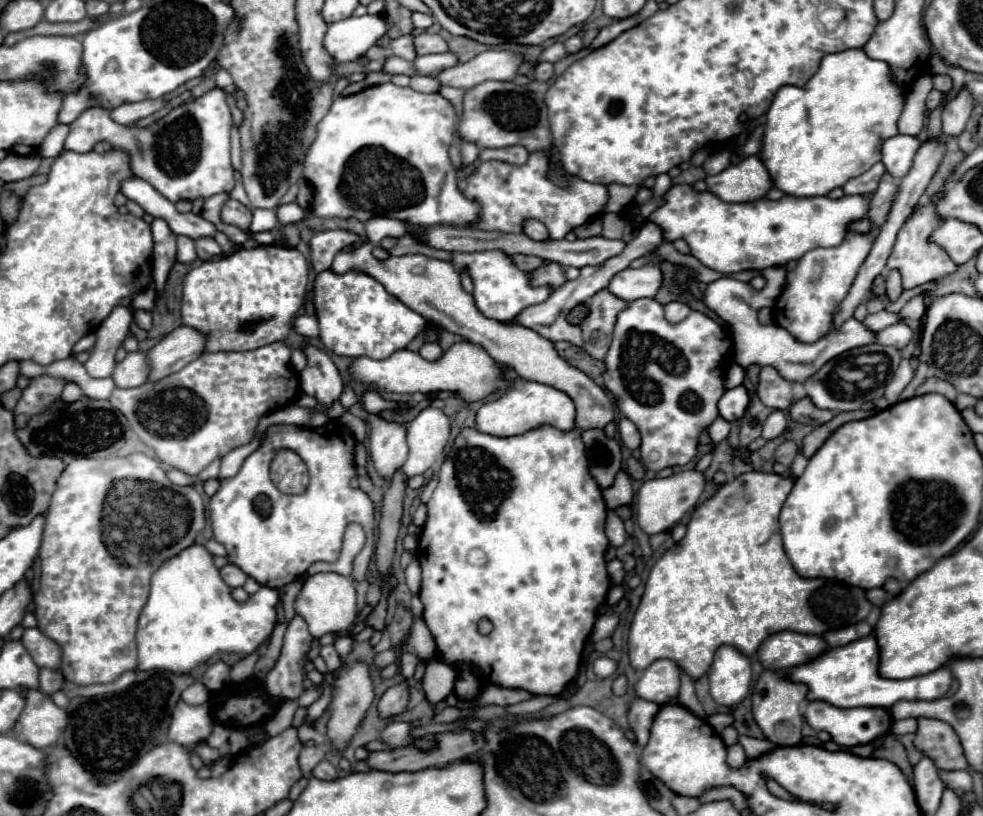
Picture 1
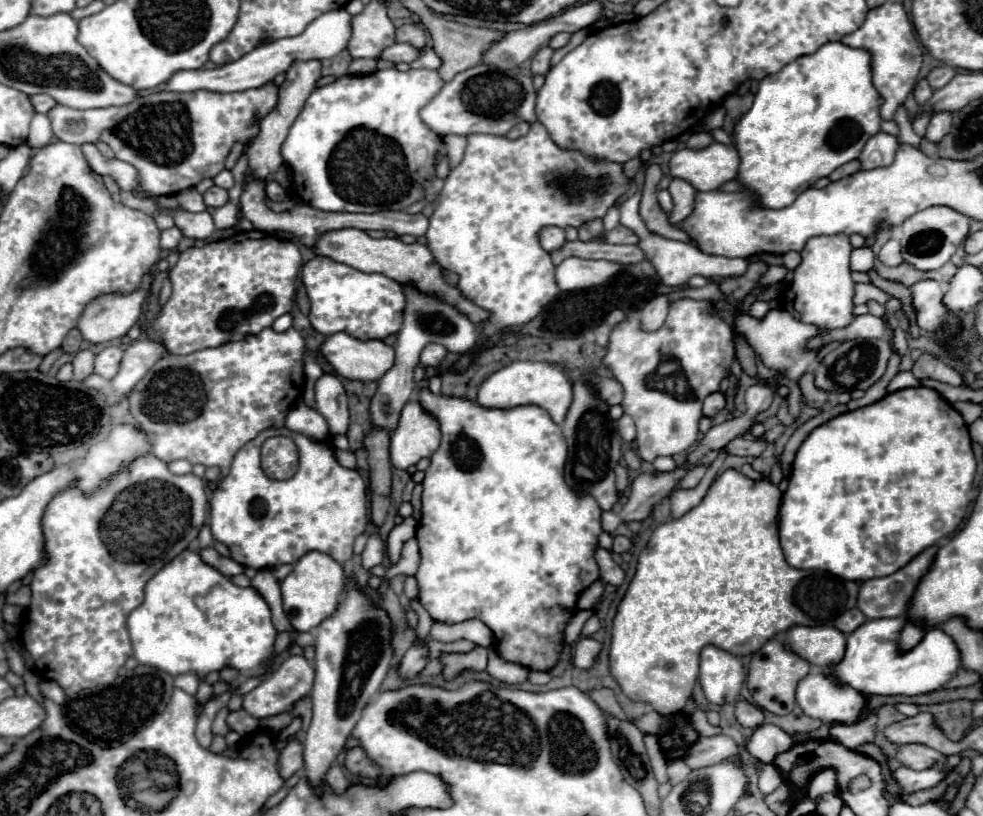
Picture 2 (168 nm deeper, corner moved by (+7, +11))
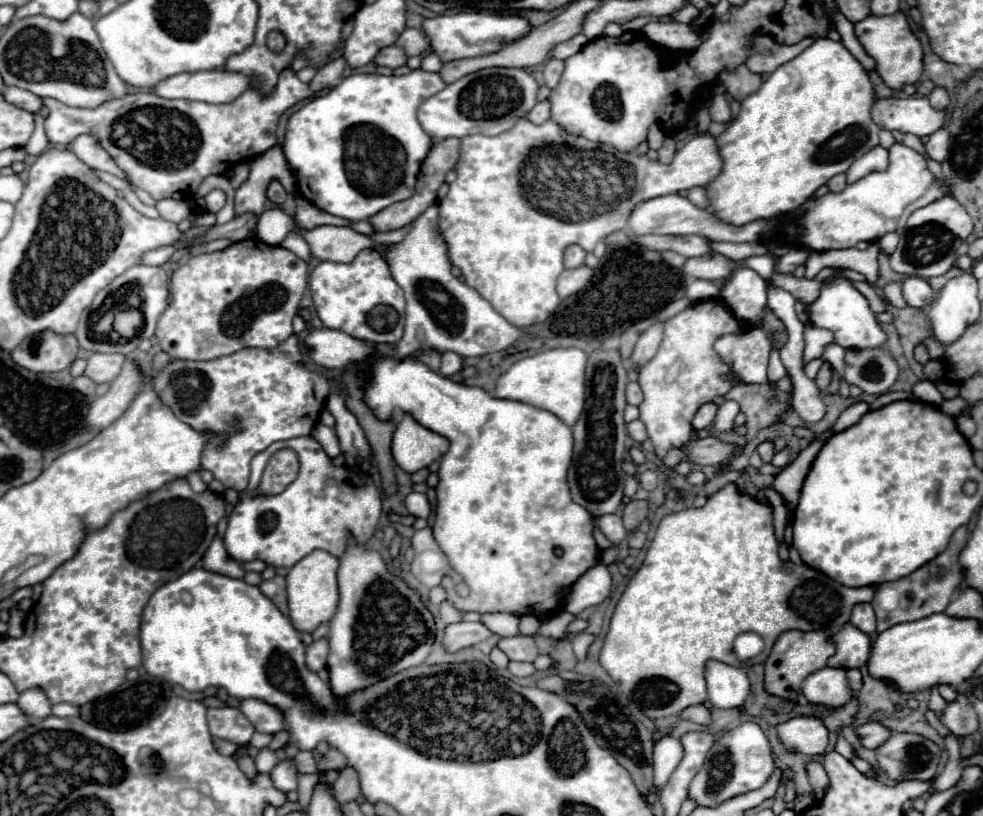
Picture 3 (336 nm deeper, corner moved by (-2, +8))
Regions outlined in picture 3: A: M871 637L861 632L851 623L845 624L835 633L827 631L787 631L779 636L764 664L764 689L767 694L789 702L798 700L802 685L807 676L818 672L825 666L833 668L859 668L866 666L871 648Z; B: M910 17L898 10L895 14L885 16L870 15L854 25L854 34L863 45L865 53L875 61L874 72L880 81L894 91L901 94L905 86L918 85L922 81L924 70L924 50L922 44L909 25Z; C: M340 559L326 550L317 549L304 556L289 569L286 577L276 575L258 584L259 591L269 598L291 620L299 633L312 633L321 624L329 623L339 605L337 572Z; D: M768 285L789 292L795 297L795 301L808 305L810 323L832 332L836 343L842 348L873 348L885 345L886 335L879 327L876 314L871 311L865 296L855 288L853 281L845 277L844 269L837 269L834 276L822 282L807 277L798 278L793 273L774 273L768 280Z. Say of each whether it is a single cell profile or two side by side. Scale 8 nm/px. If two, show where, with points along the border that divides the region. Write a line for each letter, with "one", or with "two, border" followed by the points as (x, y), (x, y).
A: two, border (830, 633), (827, 638), (833, 644), (835, 650), (827, 659), (827, 665)
B: one
C: two, border (286, 577), (285, 593), (288, 615)
D: two, border (824, 281), (820, 285), (815, 298), (808, 305)

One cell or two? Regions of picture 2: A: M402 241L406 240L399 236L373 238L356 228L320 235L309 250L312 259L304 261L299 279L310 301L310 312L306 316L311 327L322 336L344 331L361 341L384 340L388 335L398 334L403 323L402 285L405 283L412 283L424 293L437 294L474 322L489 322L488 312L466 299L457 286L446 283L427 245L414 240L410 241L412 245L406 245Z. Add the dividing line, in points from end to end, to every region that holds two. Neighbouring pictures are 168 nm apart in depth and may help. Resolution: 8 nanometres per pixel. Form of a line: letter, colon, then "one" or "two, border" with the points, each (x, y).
A: two, border (312, 255), (328, 256), (333, 260), (343, 262), (364, 272), (380, 272), (402, 284)

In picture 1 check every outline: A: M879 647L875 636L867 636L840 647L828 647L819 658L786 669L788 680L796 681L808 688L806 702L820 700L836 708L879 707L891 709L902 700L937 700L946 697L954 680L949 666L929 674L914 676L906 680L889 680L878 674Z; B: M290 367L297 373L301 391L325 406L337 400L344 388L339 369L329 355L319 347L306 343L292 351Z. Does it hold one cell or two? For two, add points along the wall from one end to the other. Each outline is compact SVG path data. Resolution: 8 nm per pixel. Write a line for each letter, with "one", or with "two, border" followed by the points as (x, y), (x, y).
A: one
B: two, border (301, 349), (306, 357), (306, 363), (297, 374)

